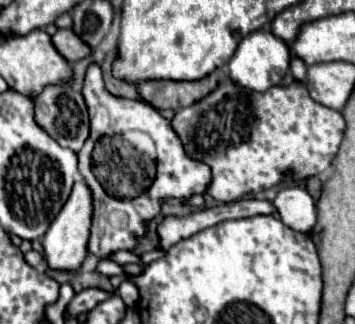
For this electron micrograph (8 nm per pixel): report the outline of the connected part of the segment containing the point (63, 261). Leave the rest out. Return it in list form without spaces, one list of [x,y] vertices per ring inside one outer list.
[[[79,179],[73,185],[71,197],[67,199],[67,203],[59,211],[59,215],[53,219],[49,231],[45,233],[43,251],[45,251],[45,259],[51,267],[67,269],[67,271],[75,271],[81,267],[81,263],[87,255],[87,245],[89,245],[89,217],[93,217],[93,195],[89,193],[89,185],[85,185],[85,181]]]

